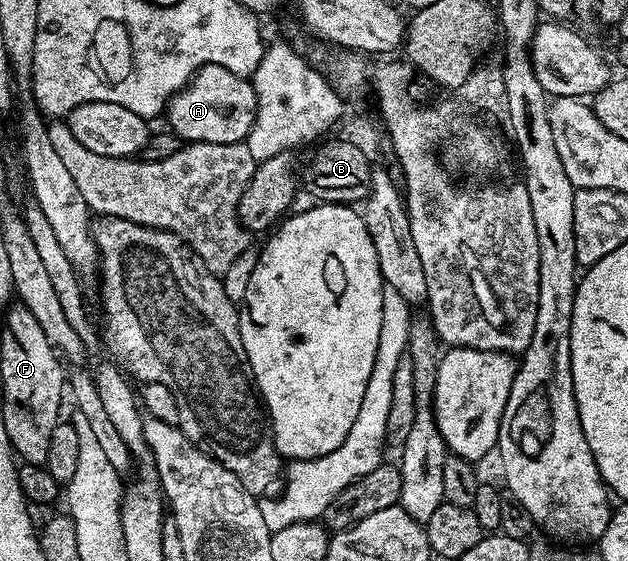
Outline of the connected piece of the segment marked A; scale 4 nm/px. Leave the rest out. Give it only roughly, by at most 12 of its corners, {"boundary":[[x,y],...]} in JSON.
{"boundary":[[216,63],[165,109],[183,142],[229,144],[256,121],[254,85]]}

